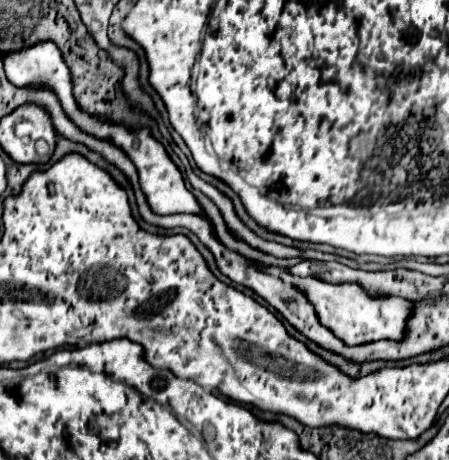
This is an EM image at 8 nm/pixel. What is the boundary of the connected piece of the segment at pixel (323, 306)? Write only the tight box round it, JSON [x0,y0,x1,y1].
[286,276,412,344]

